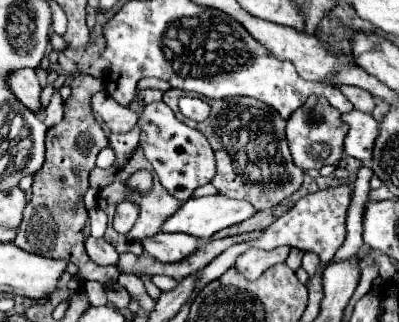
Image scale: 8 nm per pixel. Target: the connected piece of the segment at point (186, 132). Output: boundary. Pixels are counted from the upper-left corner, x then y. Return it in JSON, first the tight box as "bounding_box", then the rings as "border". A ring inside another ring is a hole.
{"bounding_box":[140,102,216,202],"border":[[[164,102],[146,104],[140,112],[140,124],[142,124],[140,144],[146,152],[146,158],[150,160],[154,172],[158,174],[160,184],[174,198],[184,202],[184,200],[192,198],[192,194],[198,186],[212,182],[212,178],[216,174],[216,162],[214,162],[214,152],[212,152],[208,140],[198,130],[180,122]]]}

